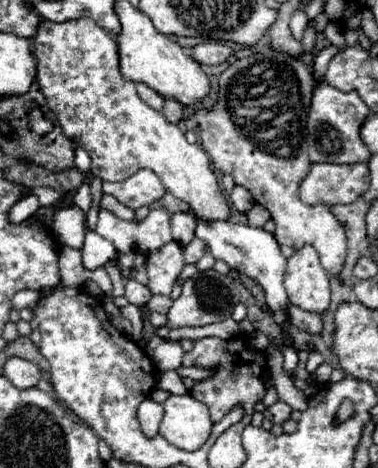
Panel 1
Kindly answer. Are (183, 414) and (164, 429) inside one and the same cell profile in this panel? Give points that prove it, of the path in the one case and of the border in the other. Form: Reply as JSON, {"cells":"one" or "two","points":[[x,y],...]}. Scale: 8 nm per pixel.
{"cells":"one","points":[[173,424]]}

